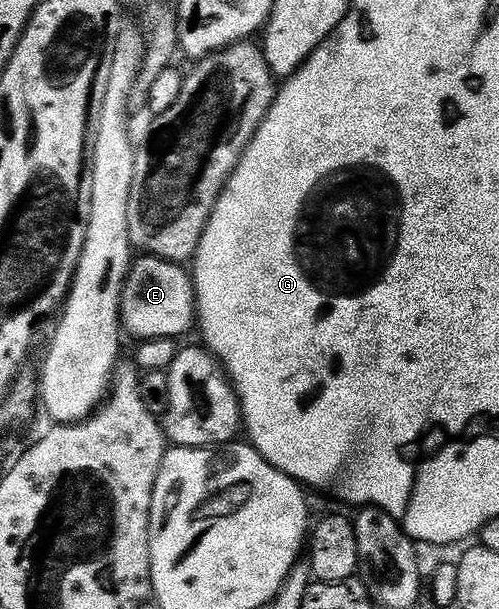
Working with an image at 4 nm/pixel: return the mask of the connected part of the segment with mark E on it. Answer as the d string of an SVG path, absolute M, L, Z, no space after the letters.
M138 254L130 262L125 285L121 289L119 327L124 334L126 331L134 335L137 341L164 335L178 337L189 330L192 332L195 327L195 304L190 272L182 264L170 263L158 255Z

